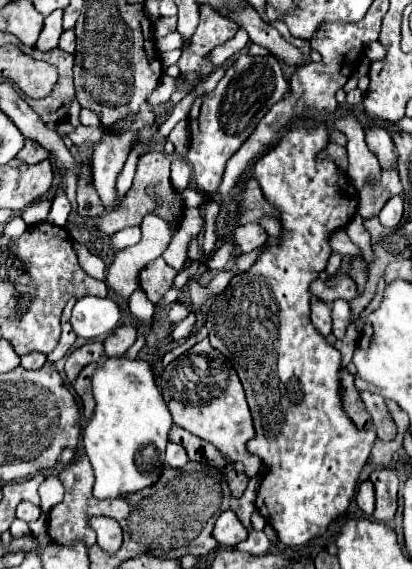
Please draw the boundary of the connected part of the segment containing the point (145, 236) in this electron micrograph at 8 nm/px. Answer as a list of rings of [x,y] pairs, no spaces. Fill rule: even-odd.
[[[150,213],[150,215],[144,217],[144,221],[142,221],[140,227],[142,227],[142,239],[140,239],[140,243],[134,245],[134,247],[122,249],[120,253],[116,253],[116,257],[114,257],[114,261],[112,261],[110,269],[108,269],[108,277],[106,277],[108,285],[110,285],[110,287],[114,289],[114,293],[118,293],[124,301],[128,301],[130,295],[132,295],[136,289],[140,289],[140,281],[138,281],[140,271],[142,271],[148,263],[152,263],[154,259],[158,259],[158,257],[166,251],[166,247],[170,245],[172,237],[174,237],[174,235],[178,233],[178,229],[180,229],[180,223],[170,223],[170,221],[162,219],[162,217],[158,217],[156,213]]]

